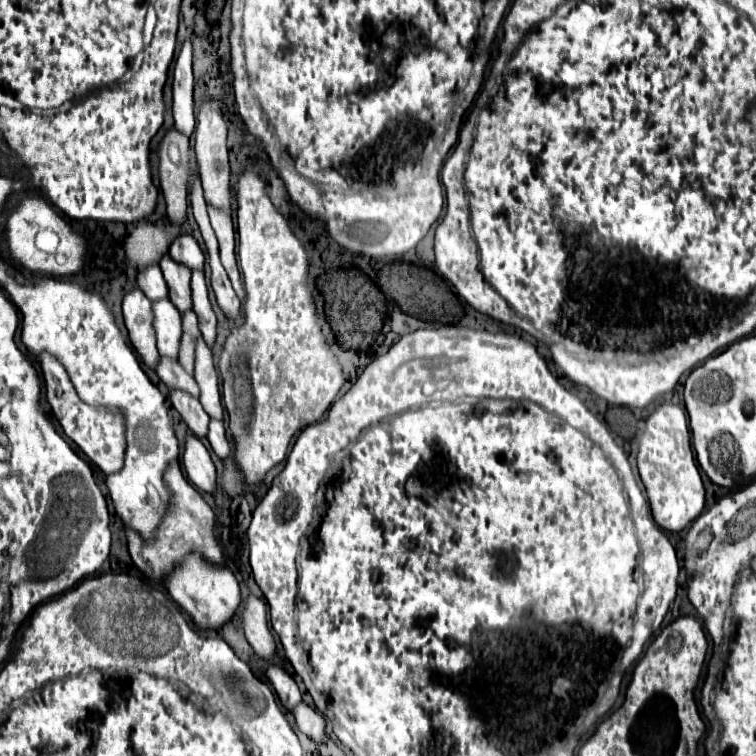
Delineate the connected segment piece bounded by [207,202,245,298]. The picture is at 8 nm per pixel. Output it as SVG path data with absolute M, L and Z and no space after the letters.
M207 202L207 210L209 210L211 226L213 226L213 230L217 234L217 240L219 240L219 252L221 252L223 268L227 270L227 275L231 278L231 284L233 284L237 296L243 298L245 292L243 292L243 286L241 286L241 278L239 278L239 270L237 270L237 260L235 260L235 232L233 232L231 216L228 216L225 210L215 208L209 202Z

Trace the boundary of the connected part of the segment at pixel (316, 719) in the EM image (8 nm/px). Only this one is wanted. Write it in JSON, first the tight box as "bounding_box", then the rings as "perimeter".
{"bounding_box":[291,702,327,740],"perimeter":[[[299,702],[291,714],[295,716],[295,722],[297,722],[297,728],[307,734],[311,740],[325,740],[327,734],[325,734],[325,720],[321,714],[317,714],[309,704],[305,702]]]}

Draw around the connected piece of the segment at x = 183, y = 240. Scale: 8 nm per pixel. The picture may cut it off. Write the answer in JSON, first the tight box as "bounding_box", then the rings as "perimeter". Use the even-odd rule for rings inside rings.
{"bounding_box":[169,232,205,270],"perimeter":[[[183,232],[183,234],[179,234],[179,236],[173,238],[173,242],[169,246],[169,256],[175,262],[185,264],[187,268],[199,268],[199,270],[203,270],[205,256],[203,256],[197,240],[191,234],[187,234],[187,232]]]}

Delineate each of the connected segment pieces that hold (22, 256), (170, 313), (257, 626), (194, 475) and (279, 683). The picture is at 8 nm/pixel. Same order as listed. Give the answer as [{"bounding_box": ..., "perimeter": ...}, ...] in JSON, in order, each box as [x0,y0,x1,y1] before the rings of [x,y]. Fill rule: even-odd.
[{"bounding_box":[7,198,83,276],"perimeter":[[[25,198],[9,216],[7,222],[7,246],[11,256],[23,264],[25,268],[37,272],[37,274],[53,274],[53,276],[69,276],[73,272],[77,272],[83,266],[83,240],[73,232],[73,228],[67,226],[65,220],[61,220],[61,216],[55,212],[55,208],[51,208],[51,204],[47,204],[47,200],[43,198]],[[41,228],[51,228],[57,236],[59,236],[59,248],[55,252],[43,252],[35,246],[35,236]]]},{"bounding_box":[151,298,181,358],"perimeter":[[[169,298],[155,300],[151,308],[153,308],[153,328],[157,334],[159,354],[177,358],[177,346],[181,336],[181,324],[179,324],[181,312],[175,308],[175,304]]]},{"bounding_box":[241,594,275,660],"perimeter":[[[253,594],[247,596],[245,606],[243,606],[241,626],[243,626],[245,638],[251,644],[251,648],[255,650],[255,654],[261,656],[263,660],[271,660],[271,656],[275,652],[275,642],[267,628],[267,606],[261,598],[257,598]]]},{"bounding_box":[183,434,215,492],"perimeter":[[[187,434],[185,436],[185,450],[183,450],[183,466],[187,472],[187,478],[193,486],[205,492],[213,492],[215,488],[215,466],[211,462],[211,456],[203,442]]]},{"bounding_box":[265,664,301,710],"perimeter":[[[269,664],[267,670],[265,670],[265,676],[267,676],[267,680],[273,684],[273,688],[275,688],[281,704],[283,704],[287,710],[291,710],[291,708],[301,700],[301,692],[299,692],[295,680],[293,680],[281,666]]]}]

